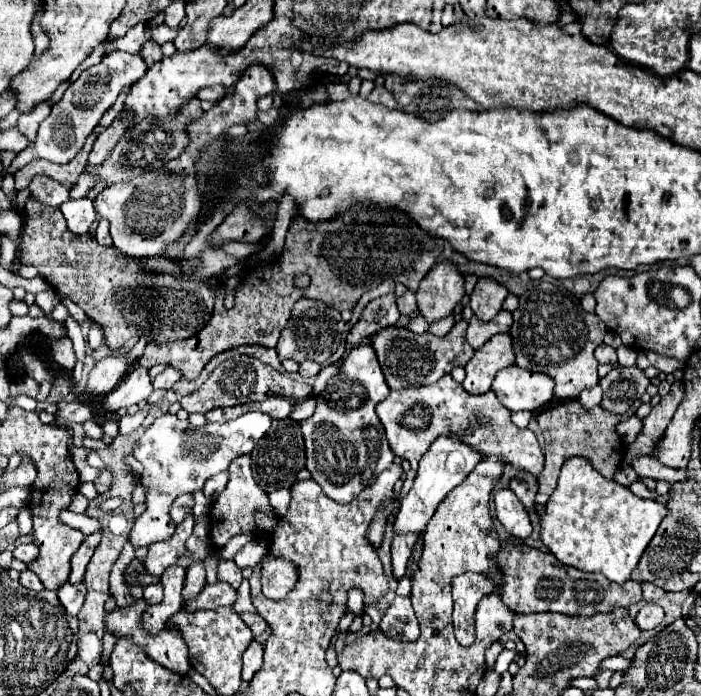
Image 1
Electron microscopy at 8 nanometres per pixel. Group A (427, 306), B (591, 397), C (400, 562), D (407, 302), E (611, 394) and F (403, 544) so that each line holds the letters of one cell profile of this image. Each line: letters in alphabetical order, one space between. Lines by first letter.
A
B
C F
D
E

